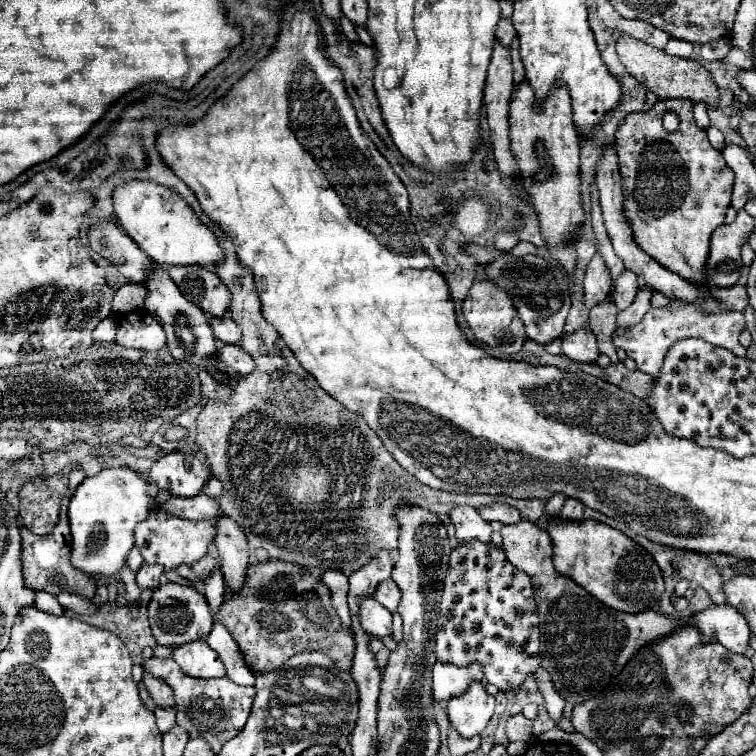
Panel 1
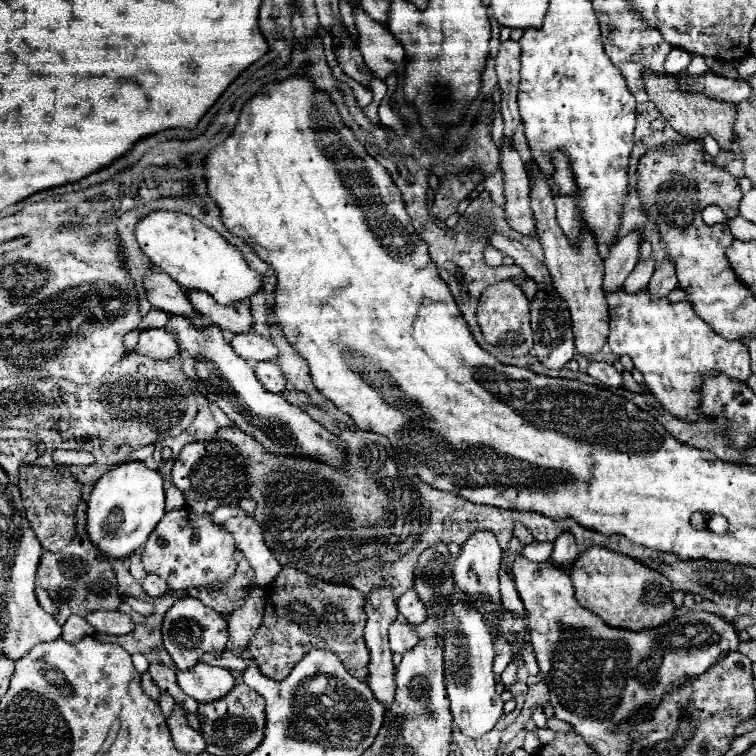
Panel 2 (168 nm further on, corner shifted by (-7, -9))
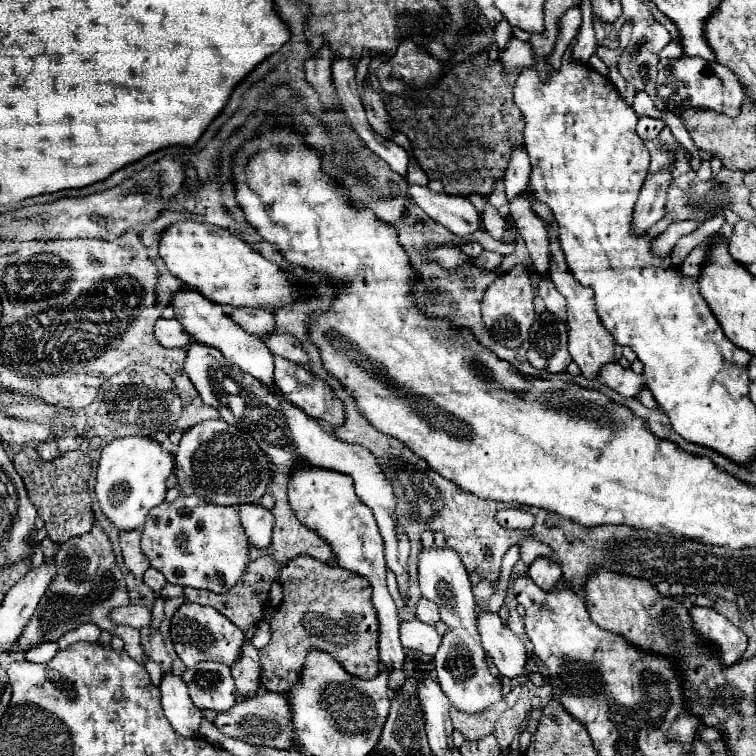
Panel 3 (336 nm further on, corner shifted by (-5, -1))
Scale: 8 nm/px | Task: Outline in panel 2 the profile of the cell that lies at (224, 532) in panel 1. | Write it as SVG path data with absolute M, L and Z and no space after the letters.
M251 588L245 604L229 616L229 650L239 656L249 648L251 638L255 636L257 628L261 626L265 610L265 590Z

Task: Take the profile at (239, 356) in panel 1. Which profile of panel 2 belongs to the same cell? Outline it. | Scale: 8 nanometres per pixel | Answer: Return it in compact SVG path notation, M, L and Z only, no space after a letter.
M261 362L255 366L255 372L257 372L257 378L261 380L261 384L265 384L265 388L269 392L275 392L275 394L281 394L285 390L285 374L281 372L281 368L275 364L275 362Z

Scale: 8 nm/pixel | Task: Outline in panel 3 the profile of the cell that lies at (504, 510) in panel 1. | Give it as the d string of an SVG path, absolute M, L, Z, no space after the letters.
M533 536L523 538L521 540L521 560L529 566L537 556L553 556L551 548L547 548L547 544L535 540Z

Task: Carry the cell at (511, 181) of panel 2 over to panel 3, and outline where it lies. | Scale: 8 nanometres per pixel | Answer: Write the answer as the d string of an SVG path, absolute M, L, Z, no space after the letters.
M525 194L515 196L515 200L509 202L509 208L511 208L511 220L519 228L527 244L527 250L533 258L533 270L539 274L545 274L549 270L547 224L533 212Z

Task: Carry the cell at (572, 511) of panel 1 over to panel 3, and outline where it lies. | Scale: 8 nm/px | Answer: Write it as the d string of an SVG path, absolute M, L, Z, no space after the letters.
M539 558L539 560L535 560L535 562L529 566L527 574L529 574L531 580L533 580L535 584L539 584L539 588L543 588L543 590L551 590L553 584L555 584L557 580L561 580L561 576L563 576L563 574L559 572L557 560L553 560L553 558Z

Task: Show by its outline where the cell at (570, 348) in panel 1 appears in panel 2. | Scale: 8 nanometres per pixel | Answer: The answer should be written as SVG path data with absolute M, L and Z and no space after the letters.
M591 362L587 374L593 376L595 380L599 380L599 382L605 384L605 386L623 388L623 376L621 376L621 372L617 372L611 364L605 364L605 362Z

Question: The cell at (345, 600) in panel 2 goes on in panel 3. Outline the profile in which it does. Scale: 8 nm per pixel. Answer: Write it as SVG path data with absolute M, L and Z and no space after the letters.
M297 556L281 568L283 600L271 618L271 642L259 650L261 684L269 692L287 692L297 680L309 648L331 652L343 668L359 678L379 674L377 614L371 606L371 586L359 574L329 566L311 556Z

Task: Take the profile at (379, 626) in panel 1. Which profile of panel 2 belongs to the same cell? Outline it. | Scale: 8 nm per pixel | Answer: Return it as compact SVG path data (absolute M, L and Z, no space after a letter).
M393 622L389 626L389 646L391 646L391 652L405 654L407 650L415 648L419 642L421 642L421 636L413 630L411 624Z

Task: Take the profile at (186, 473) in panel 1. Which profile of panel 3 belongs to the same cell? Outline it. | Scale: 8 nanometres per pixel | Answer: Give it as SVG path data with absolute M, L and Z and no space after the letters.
M205 420L183 432L175 456L175 476L181 490L211 504L249 504L267 492L271 482L271 462L247 432L223 420Z

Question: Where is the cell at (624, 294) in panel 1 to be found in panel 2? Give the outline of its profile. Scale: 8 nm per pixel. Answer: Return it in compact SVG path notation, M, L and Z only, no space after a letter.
M651 254L651 256L647 256L645 260L641 260L635 268L633 268L633 272L631 272L631 276L625 280L625 292L637 292L637 290L643 290L647 284L649 284L649 278L651 278L651 274L653 274L653 270L655 270L655 256Z

